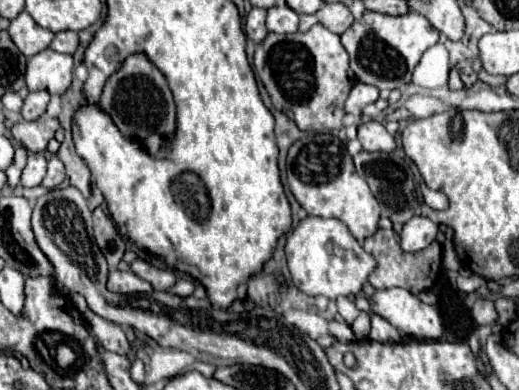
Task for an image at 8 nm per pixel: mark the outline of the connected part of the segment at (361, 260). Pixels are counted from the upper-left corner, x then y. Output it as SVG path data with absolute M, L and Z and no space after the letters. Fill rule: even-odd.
M306 217L288 235L286 257L292 279L300 291L306 295L324 295L328 299L356 297L368 275L376 269L376 259L362 249L362 245L350 235L348 227L338 219Z

